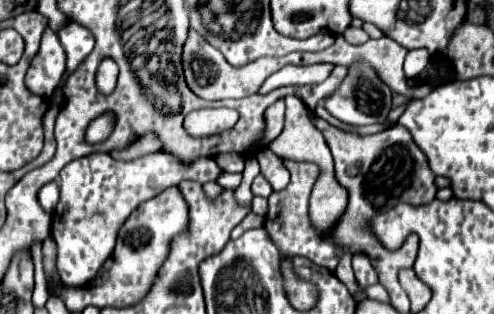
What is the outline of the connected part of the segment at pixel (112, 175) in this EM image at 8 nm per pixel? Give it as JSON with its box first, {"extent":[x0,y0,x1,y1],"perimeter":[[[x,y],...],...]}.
{"extent":[52,153,220,285],"perimeter":[[[92,153],[60,171],[60,201],[52,213],[52,239],[56,241],[56,267],[64,285],[86,285],[102,263],[112,255],[118,227],[144,201],[178,185],[184,179],[198,183],[216,181],[220,167],[214,159],[202,157],[192,163],[182,163],[172,153],[150,153],[134,161],[116,161],[108,153]]]}

